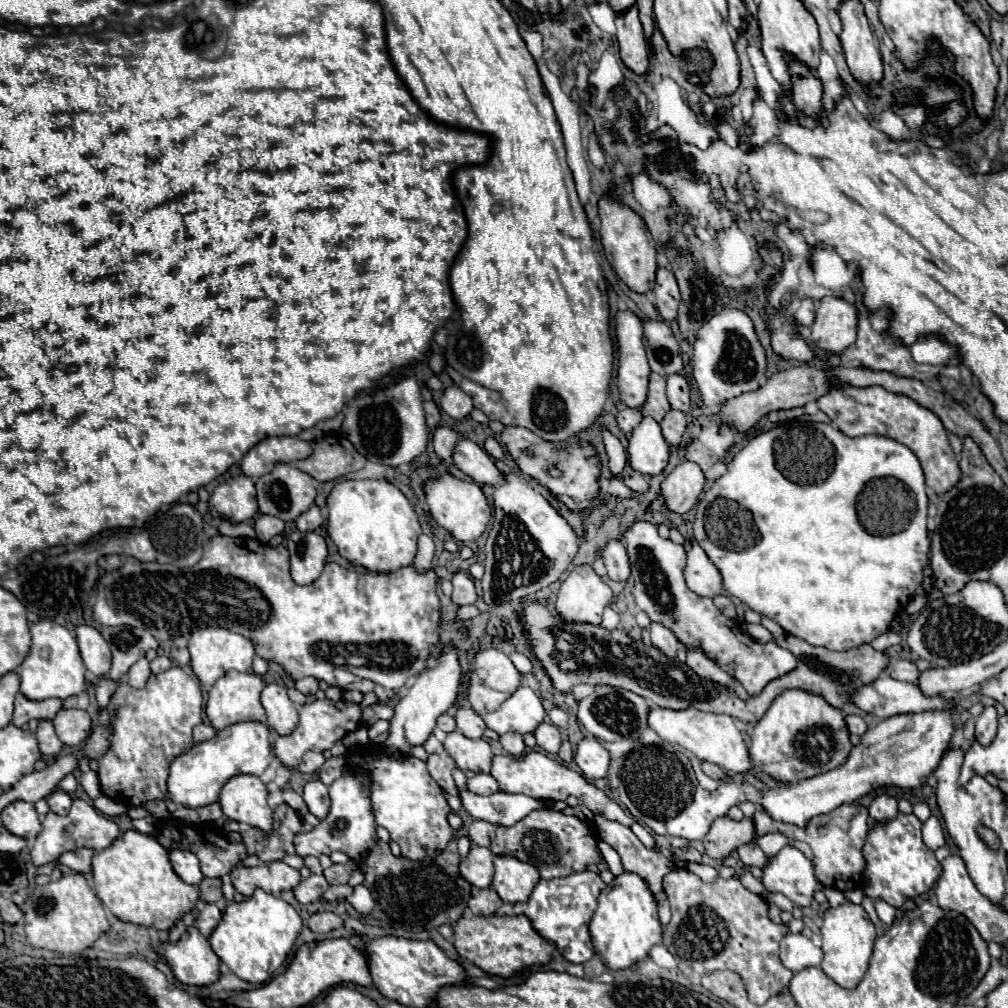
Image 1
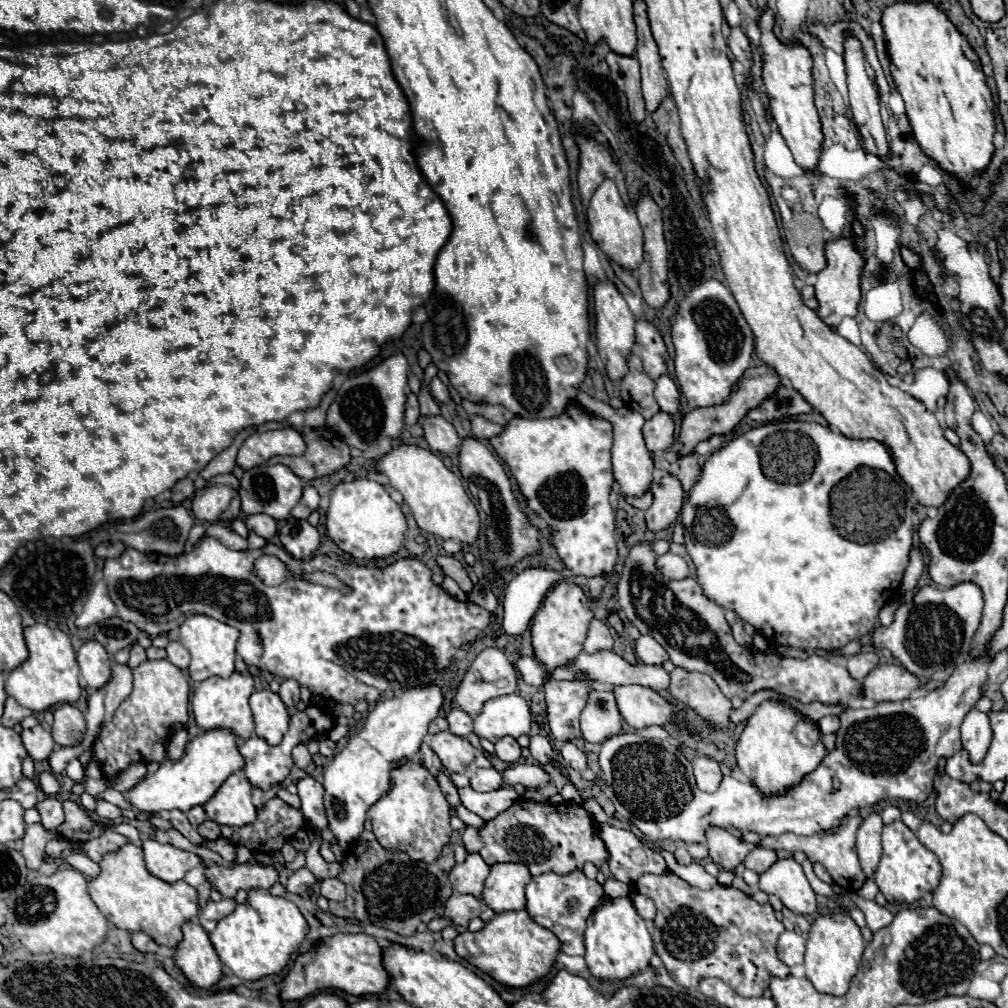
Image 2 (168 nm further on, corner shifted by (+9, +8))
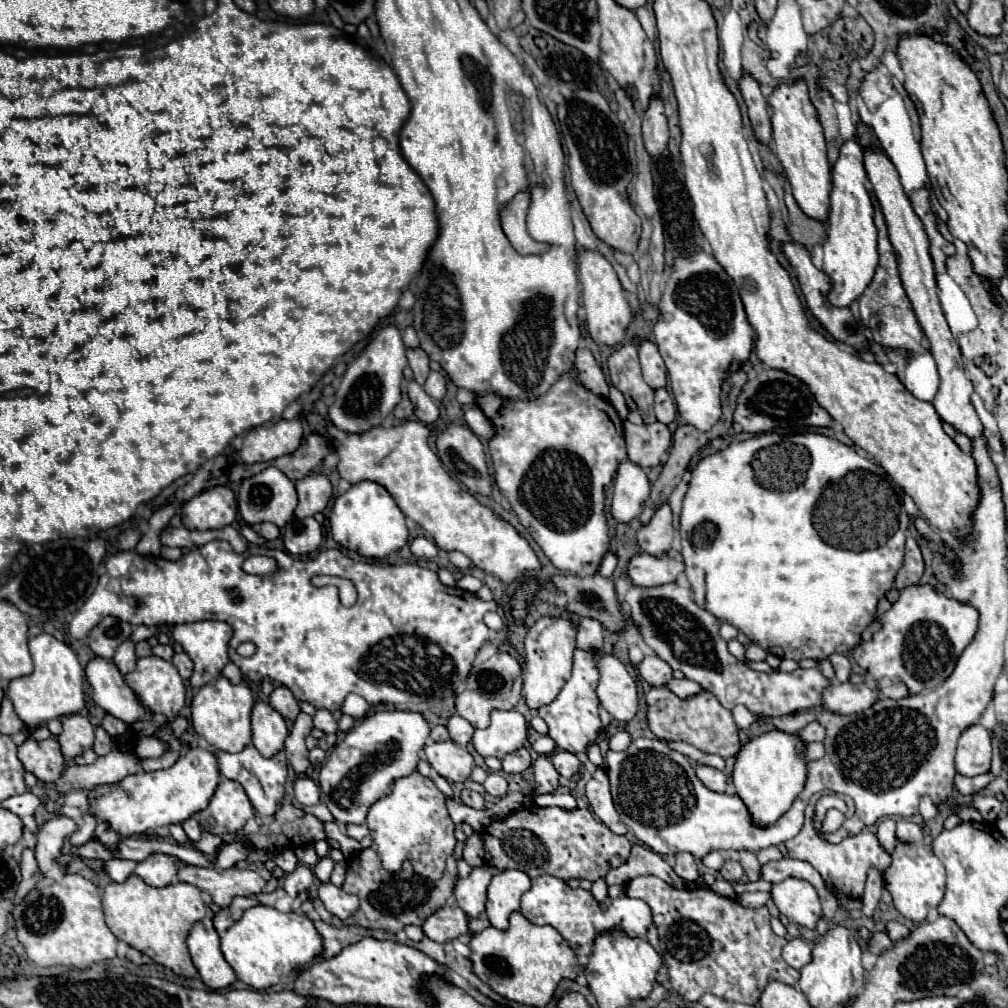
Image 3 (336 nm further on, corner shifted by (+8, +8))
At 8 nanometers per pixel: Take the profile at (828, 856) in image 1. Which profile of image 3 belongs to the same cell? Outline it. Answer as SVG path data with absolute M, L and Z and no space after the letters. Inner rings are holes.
M807 809L807 819L805 819L801 833L797 837L785 841L785 847L787 847L787 853L791 859L801 859L801 861L807 861L809 865L813 865L825 883L833 885L837 891L841 891L849 899L861 899L867 871L871 867L885 871L891 865L891 855L879 845L877 837L869 829L865 829L859 835L853 835L849 839L843 839L839 845L831 845L831 843L823 841L811 825L811 809Z

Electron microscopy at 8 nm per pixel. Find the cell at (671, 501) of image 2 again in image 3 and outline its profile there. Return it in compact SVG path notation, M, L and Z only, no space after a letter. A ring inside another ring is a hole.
M669 503L665 507L659 507L649 521L649 525L643 525L637 533L639 547L643 553L661 557L671 549L673 543L673 513L669 509Z

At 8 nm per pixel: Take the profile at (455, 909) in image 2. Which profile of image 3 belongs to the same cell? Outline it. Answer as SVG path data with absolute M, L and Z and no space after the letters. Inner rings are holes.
M445 905L433 915L429 915L423 921L421 929L425 937L429 937L435 943L449 943L467 933L467 917L459 907L451 909Z

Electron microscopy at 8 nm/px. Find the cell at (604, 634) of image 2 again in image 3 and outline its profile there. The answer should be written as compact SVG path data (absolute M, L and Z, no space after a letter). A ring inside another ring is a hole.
M575 651L571 677L565 681L555 701L539 709L539 717L549 725L551 739L555 739L557 747L569 753L581 753L585 751L585 747L589 747L597 739L597 731L601 727L601 721L597 715L599 699L595 695L597 679L599 675L597 675L597 663L593 663L593 655L589 655L587 651Z

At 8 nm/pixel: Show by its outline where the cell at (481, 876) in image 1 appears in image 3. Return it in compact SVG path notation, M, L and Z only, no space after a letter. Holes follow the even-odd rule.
M475 867L467 879L459 879L455 883L455 897L457 905L465 911L467 919L475 919L485 911L487 901L487 887L491 877L497 873L493 867Z

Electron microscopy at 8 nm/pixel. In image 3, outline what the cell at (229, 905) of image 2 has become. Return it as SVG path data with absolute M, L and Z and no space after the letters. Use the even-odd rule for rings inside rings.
M237 897L237 899L233 899L233 903L231 903L227 909L221 909L221 911L213 917L215 929L217 929L219 933L225 933L233 923L237 923L237 921L243 917L243 913L245 913L247 909L257 907L257 905L261 905L257 897Z

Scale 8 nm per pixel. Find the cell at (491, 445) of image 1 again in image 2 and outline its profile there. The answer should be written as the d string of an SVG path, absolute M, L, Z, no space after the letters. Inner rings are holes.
M472 417L472 433L476 439L490 439L502 431L502 425L490 423L484 417Z

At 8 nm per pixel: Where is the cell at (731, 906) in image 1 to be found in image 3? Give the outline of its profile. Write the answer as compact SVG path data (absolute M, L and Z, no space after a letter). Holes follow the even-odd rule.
M651 875L629 881L625 887L625 893L649 905L653 923L647 929L647 941L665 961L669 969L671 985L677 993L681 993L685 1001L699 1001L701 995L713 993L725 1001L755 1005L761 997L761 991L771 981L781 981L785 985L797 985L799 971L795 971L781 959L781 949L787 941L783 937L777 937L771 931L771 923L769 923L771 915L767 907L747 909L741 903L721 897L707 887L675 889L675 887L669 887L665 881L651 877Z

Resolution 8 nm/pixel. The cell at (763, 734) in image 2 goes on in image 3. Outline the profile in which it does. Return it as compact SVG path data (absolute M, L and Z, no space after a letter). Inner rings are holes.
M769 731L741 747L735 761L733 785L737 797L745 803L753 825L771 827L779 821L783 813L789 811L793 799L801 793L801 787L805 785L805 775L807 771L803 743L795 735L787 735L783 731Z

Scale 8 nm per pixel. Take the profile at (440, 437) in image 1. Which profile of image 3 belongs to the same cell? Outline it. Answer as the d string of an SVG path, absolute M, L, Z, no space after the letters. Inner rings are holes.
M417 347L417 349L407 349L407 361L409 361L409 367L413 369L415 381L423 385L429 375L429 357L421 347Z

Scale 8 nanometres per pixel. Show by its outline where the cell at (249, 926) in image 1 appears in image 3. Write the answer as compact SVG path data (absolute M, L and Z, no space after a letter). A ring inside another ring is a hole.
M257 905L245 911L245 915L227 929L221 937L221 951L239 981L253 989L267 989L277 985L297 967L311 963L323 951L323 939L305 915L279 913L273 907Z

